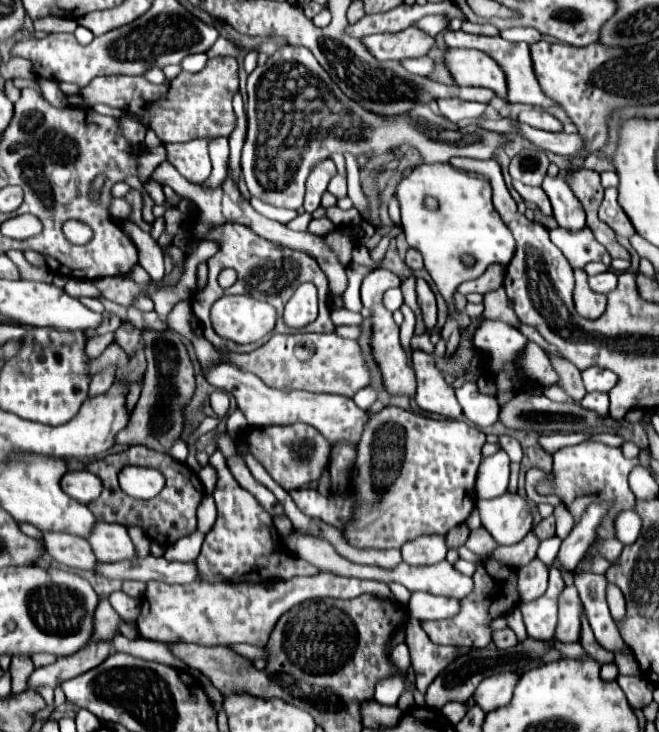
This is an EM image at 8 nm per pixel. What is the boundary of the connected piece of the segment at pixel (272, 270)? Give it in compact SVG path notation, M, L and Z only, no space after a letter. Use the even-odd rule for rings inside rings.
M226 223L221 226L213 226L207 230L207 240L219 244L219 252L213 254L209 260L207 260L207 266L209 266L209 284L207 288L203 290L196 290L193 294L193 301L191 301L191 307L193 313L203 324L203 336L215 346L215 350L227 350L227 352L251 352L255 348L255 344L245 344L245 346L239 346L239 344L233 344L233 342L227 342L219 336L215 336L213 328L211 328L211 320L209 320L209 310L211 306L215 304L217 298L221 296L227 296L227 294L249 294L249 296L255 296L255 298L261 298L269 304L275 306L277 314L283 314L283 306L287 304L287 300L291 298L293 290L297 290L299 284L303 282L313 282L319 290L319 318L305 326L303 332L333 332L333 324L331 324L331 318L329 318L329 304L327 304L327 296L329 296L329 286L327 286L327 276L325 272L319 268L317 260L311 258L309 254L305 252L299 252L299 250L289 250L289 248L283 248L283 246L277 246L261 236L257 236L251 228L247 226L241 226L238 223ZM223 268L233 268L237 272L237 282L231 286L231 288L221 288L217 284L217 276Z

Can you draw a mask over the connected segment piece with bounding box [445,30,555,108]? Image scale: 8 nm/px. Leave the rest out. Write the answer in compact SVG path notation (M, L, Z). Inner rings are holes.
M447 30L445 32L445 44L449 48L475 48L475 50L481 50L485 52L487 56L491 56L499 66L501 70L505 72L505 78L507 78L507 102L511 104L531 104L531 106L539 106L539 108L551 108L555 106L555 102L547 96L543 96L541 88L539 88L539 82L535 80L535 74L533 74L533 68L531 68L531 54L529 54L529 44L525 42L507 42L503 40L501 36L475 36L475 34L465 34L463 30L459 32L453 32L453 30Z

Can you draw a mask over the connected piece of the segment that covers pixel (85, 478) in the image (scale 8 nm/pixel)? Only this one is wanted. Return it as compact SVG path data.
M71 470L61 478L61 490L81 504L89 504L99 496L101 484L99 478L87 470Z

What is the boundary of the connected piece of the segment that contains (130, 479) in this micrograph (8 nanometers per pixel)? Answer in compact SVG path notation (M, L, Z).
M123 466L118 481L125 494L140 500L154 498L163 488L163 474L155 472L153 468Z

